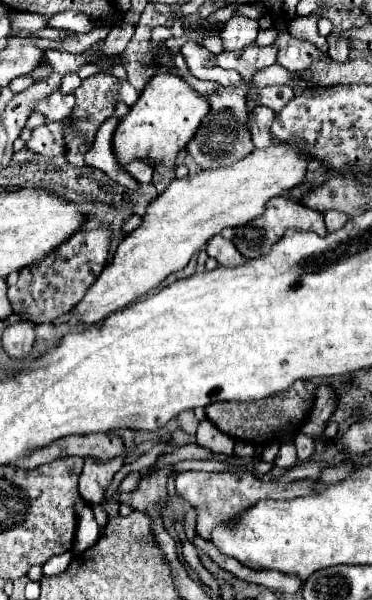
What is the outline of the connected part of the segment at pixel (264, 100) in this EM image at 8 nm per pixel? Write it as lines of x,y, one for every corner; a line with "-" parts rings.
267,86
265,90
261,90
255,96
255,102
259,106
267,106
267,108
279,112
293,96
295,96
295,92
289,86

